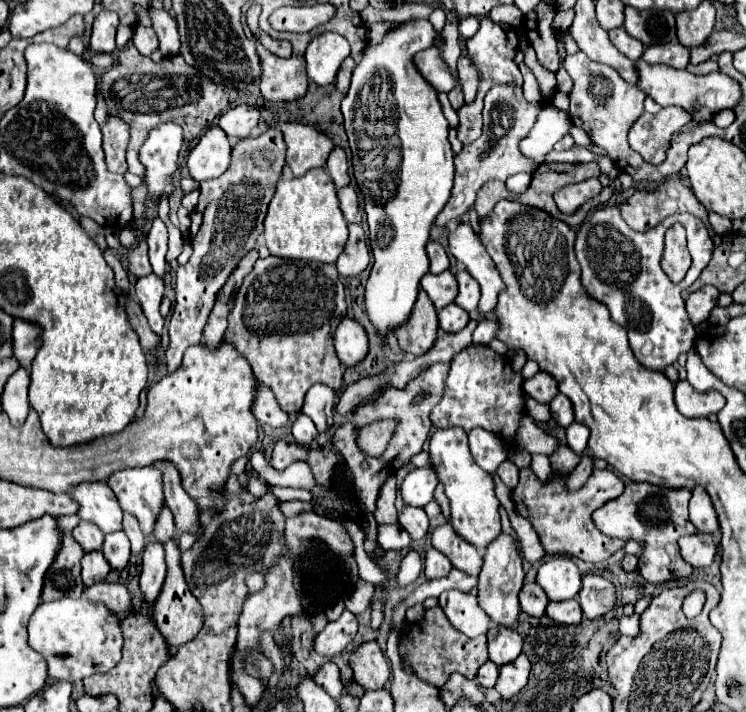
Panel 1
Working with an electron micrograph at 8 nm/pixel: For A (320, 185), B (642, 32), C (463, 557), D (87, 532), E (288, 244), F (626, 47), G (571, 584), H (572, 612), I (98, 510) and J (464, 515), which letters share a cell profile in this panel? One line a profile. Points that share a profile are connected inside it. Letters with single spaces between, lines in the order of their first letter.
A E
B
C
D
F
G
H
I
J

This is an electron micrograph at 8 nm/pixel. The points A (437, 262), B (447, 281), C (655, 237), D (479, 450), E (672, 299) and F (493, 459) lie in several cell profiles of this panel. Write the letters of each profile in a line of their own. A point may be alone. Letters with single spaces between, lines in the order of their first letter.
A
B
C E
D F

